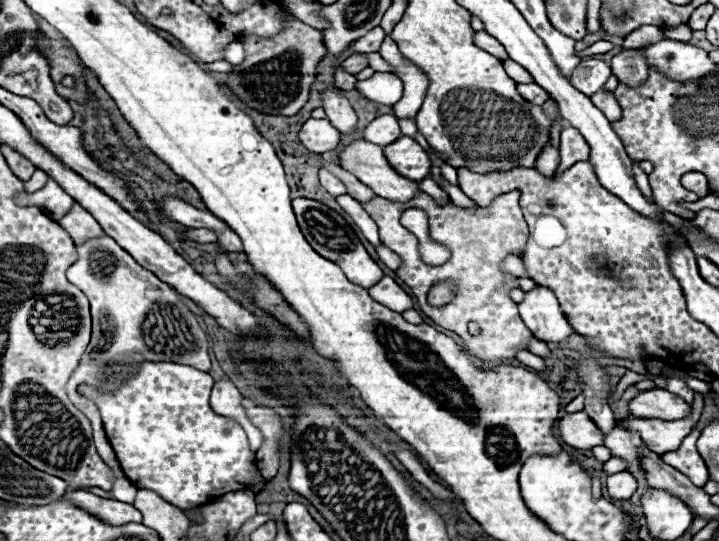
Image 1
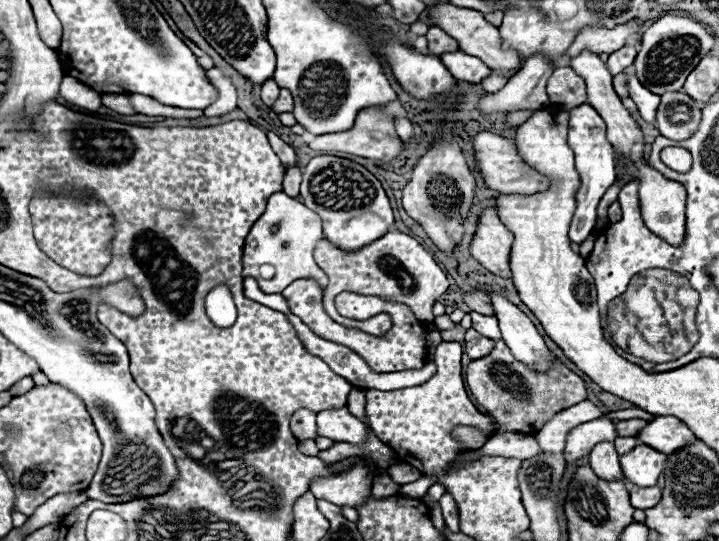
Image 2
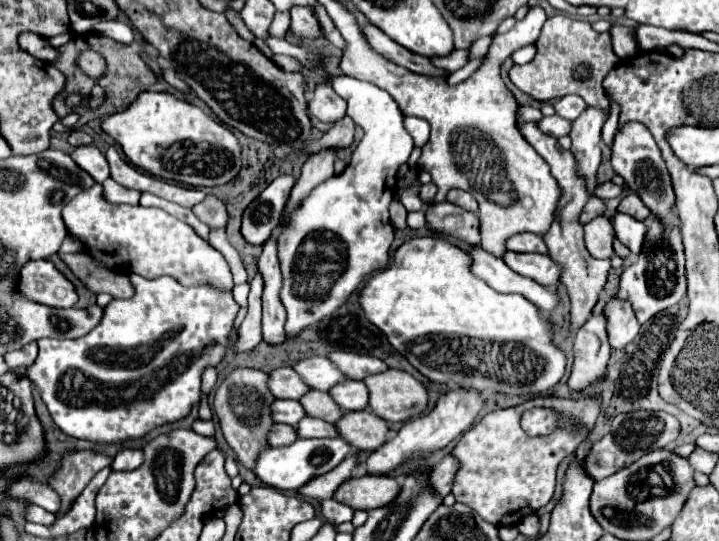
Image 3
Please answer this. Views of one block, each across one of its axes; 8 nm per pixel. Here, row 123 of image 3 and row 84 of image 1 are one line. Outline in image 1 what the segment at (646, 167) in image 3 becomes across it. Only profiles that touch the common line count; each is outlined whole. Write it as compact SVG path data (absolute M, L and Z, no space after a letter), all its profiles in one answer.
M622 50L612 58L614 76L628 84L638 86L648 78L648 62L642 50Z

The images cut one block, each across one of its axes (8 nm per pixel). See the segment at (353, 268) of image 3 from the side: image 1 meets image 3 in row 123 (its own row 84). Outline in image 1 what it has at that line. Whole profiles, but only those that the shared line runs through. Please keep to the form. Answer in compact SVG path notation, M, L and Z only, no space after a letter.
M374 72L370 78L358 80L354 88L366 100L382 106L392 106L402 98L402 80L390 72Z

